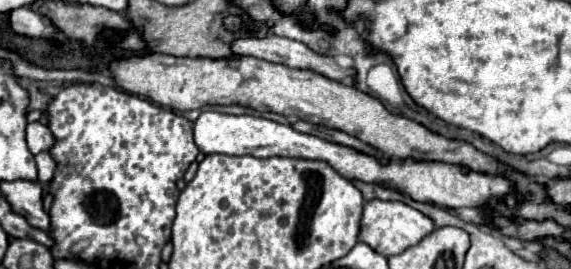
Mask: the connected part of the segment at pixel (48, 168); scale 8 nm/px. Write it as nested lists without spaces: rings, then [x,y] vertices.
[[[45,150],[45,152],[39,152],[35,156],[35,162],[37,162],[37,174],[39,174],[39,182],[49,182],[53,178],[53,172],[55,172],[55,160],[51,158],[51,154]]]

